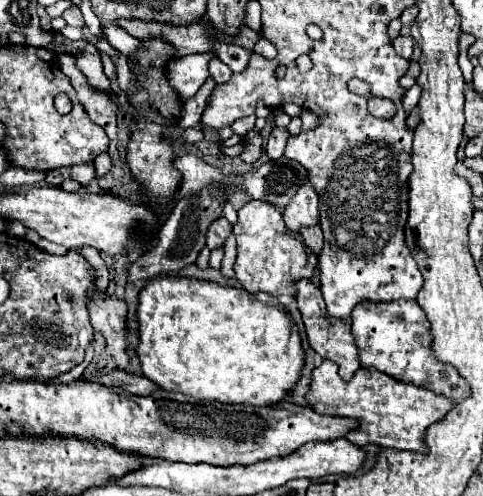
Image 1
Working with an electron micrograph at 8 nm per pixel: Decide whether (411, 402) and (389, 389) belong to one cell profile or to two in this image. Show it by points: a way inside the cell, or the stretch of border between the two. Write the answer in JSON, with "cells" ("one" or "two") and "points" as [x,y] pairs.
{"cells":"one","points":[[397,404]]}

